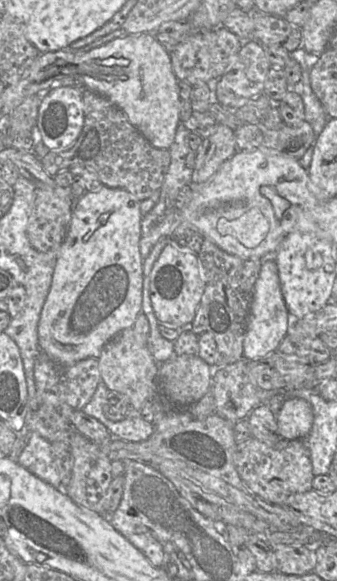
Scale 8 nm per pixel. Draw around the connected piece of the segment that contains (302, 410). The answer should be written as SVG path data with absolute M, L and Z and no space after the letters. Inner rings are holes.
M287 398L276 415L278 434L284 440L305 439L313 425L313 408L301 398Z

